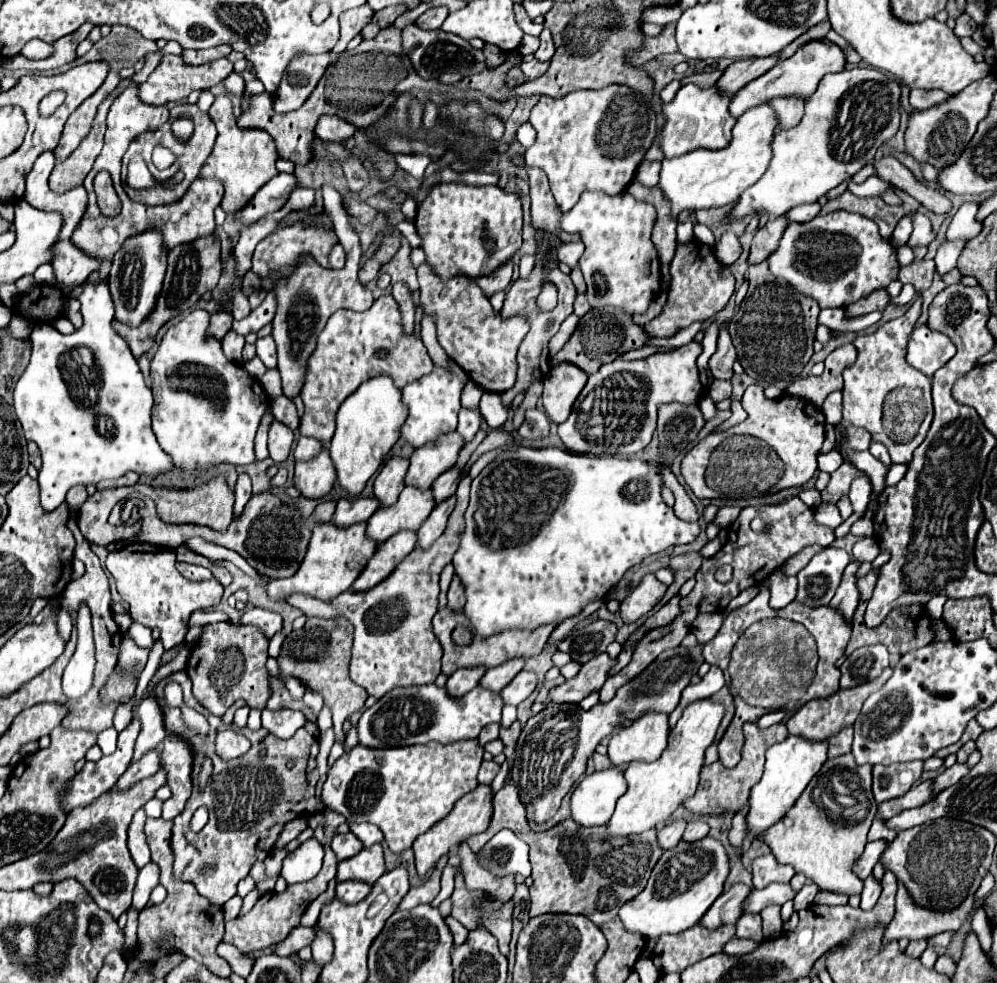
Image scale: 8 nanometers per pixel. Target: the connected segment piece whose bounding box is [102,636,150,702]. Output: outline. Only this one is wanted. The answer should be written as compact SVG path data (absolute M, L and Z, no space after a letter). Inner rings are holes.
M124 636L120 656L118 656L118 668L110 676L110 682L106 684L106 688L102 690L106 702L110 700L128 702L128 698L134 694L140 670L148 660L148 652L150 650L136 646L128 636Z

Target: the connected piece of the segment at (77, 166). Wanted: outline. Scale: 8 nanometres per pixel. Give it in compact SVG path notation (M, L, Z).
M106 98L98 108L96 120L92 124L90 134L80 142L80 146L66 158L66 162L56 164L50 174L50 188L56 188L56 192L66 192L74 186L82 186L86 174L90 172L96 156L102 150L104 130L106 130L106 114L110 108L110 100Z

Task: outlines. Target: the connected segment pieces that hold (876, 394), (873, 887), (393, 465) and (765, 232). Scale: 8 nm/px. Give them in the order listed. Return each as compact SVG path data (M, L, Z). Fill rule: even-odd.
M918 292L914 304L908 308L908 312L902 318L886 322L884 326L880 326L872 334L858 336L854 340L854 346L858 350L858 358L856 358L854 366L844 370L844 388L842 388L842 392L844 392L844 402L842 402L844 420L848 420L854 426L866 428L872 434L874 442L880 442L888 448L894 464L908 464L912 460L912 452L926 438L934 416L931 379L926 378L916 368L912 368L910 364L906 364L906 346L908 346L914 322L920 316L920 308L922 308L922 292ZM902 384L904 386L918 386L924 392L924 398L928 403L926 418L922 422L922 430L918 430L918 438L914 438L914 442L906 442L906 446L898 446L896 442L890 442L890 438L886 438L886 432L882 430L882 398L886 398L886 394L892 392L894 386L902 386Z
M874 876L866 878L864 880L864 890L862 890L862 902L860 902L860 908L862 910L870 910L876 900L880 898L880 892L882 892L882 886L878 880L874 880Z
M392 456L374 480L374 498L384 506L392 506L404 488L404 476L408 470L408 460Z
M786 214L784 216L778 216L774 220L768 220L766 226L762 226L754 240L752 240L752 248L750 248L750 256L748 256L748 264L758 264L758 262L764 262L768 258L770 252L776 250L780 238L782 238L782 232L786 230L788 222L786 222Z

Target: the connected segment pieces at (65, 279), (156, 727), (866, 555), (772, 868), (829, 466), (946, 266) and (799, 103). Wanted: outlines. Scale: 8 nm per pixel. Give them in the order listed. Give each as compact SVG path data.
M62 240L58 242L58 246L54 246L54 262L50 264L60 284L74 286L74 284L82 284L90 272L100 268L102 262L78 250L70 240Z
M152 696L142 700L142 704L136 710L136 716L142 722L142 730L138 734L134 756L132 756L130 764L134 764L136 758L142 758L142 754L156 750L166 738L166 730L164 730L164 724L162 724L162 710L154 702Z
M862 538L852 548L852 558L858 562L872 562L878 554L880 554L878 542L874 542L872 538Z
M772 854L756 858L754 866L752 866L752 876L754 876L756 888L766 888L772 882L790 882L790 878L794 874L796 872L790 864L780 864Z
M836 448L830 450L830 452L818 454L818 468L820 468L822 472L832 474L834 470L838 470L838 466L840 466L842 462L844 462L844 460L842 460L842 454L840 454Z
M956 240L956 242L944 242L940 248L938 248L938 254L936 254L936 270L940 274L946 274L950 272L952 268L956 268L956 262L958 262L958 256L962 252L962 246L964 246L966 240Z
M790 96L790 98L774 98L768 102L774 112L778 114L778 130L790 130L794 128L802 114L804 114L804 100L802 98L796 98L796 96Z

